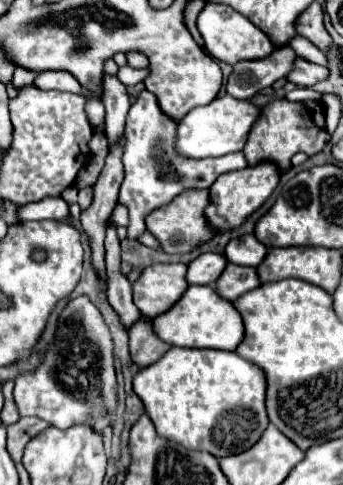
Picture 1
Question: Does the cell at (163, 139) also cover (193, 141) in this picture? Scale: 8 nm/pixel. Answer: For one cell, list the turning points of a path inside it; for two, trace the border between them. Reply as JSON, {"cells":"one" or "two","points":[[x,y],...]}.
{"cells":"two","points":[[177,123],[174,151],[177,151],[180,159],[209,159],[242,151]]}

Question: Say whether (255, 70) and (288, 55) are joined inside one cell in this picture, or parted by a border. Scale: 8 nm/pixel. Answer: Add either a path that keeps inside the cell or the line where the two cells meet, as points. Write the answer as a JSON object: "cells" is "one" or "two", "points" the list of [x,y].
{"cells":"one","points":[[265,67],[275,72]]}

